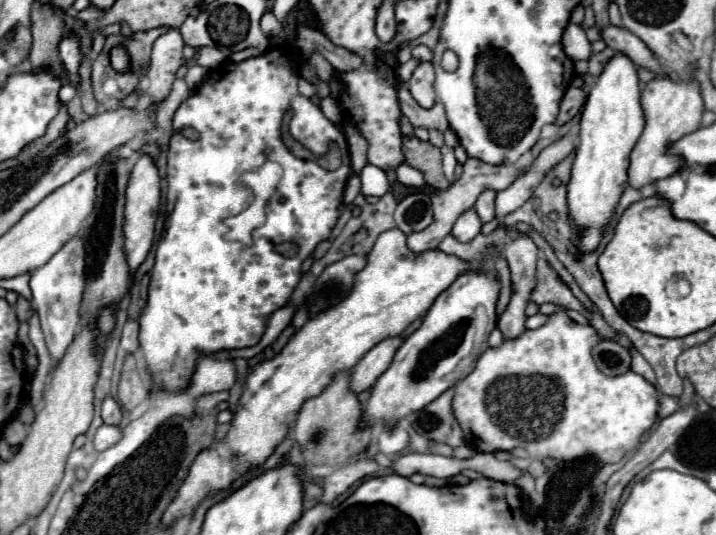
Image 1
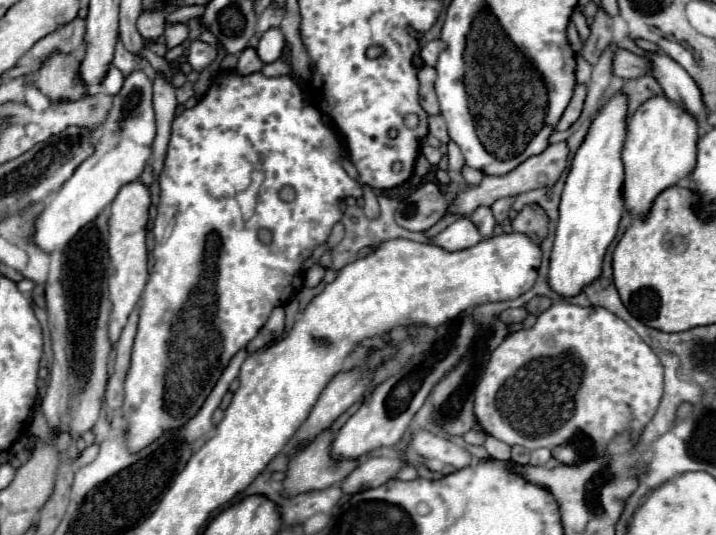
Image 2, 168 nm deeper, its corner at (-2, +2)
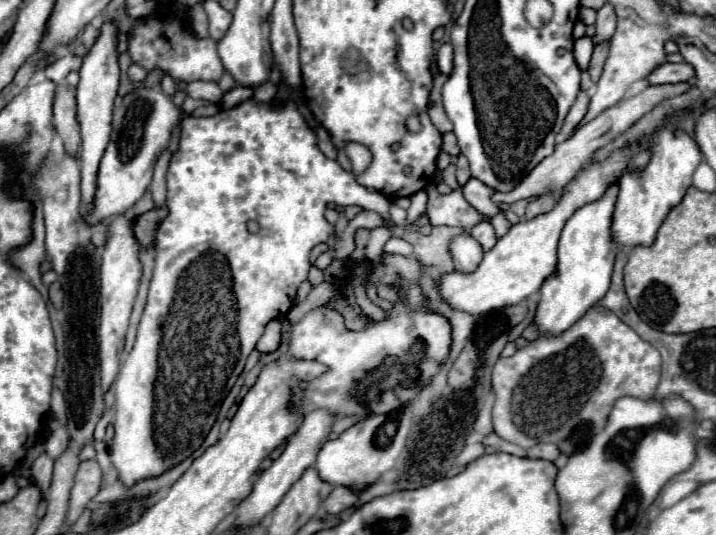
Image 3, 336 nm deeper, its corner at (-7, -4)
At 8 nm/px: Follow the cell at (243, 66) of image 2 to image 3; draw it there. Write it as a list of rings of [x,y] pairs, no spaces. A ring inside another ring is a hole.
[[[237,85],[233,87],[231,91],[227,91],[221,99],[221,107],[233,107],[235,103],[241,103],[245,99],[251,99],[253,97],[253,89],[251,87],[245,87],[245,85]]]

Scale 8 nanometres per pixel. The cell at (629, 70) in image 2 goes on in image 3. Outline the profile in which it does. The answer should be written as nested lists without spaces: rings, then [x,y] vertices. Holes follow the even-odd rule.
[[[663,63],[647,75],[649,85],[667,85],[667,83],[683,83],[695,75],[693,67],[687,63]]]

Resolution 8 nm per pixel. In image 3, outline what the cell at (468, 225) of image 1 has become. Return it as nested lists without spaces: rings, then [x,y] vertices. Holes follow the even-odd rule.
[[[465,233],[465,235],[457,235],[451,239],[449,243],[449,251],[451,251],[451,259],[457,271],[475,271],[475,267],[481,263],[483,259],[483,247],[481,243]]]

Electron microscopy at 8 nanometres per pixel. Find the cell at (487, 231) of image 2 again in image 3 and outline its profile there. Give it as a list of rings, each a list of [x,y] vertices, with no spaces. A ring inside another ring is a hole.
[[[481,221],[481,223],[477,223],[469,233],[471,233],[479,243],[481,243],[481,247],[483,247],[485,251],[489,251],[489,249],[497,243],[495,229],[493,229],[491,221]]]

